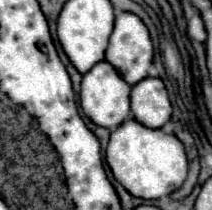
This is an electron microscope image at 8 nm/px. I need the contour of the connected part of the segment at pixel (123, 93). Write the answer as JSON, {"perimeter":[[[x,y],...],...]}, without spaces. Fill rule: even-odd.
{"perimeter":[[[97,63],[81,81],[81,109],[99,127],[117,127],[131,119],[129,111],[131,87],[107,63]]]}

